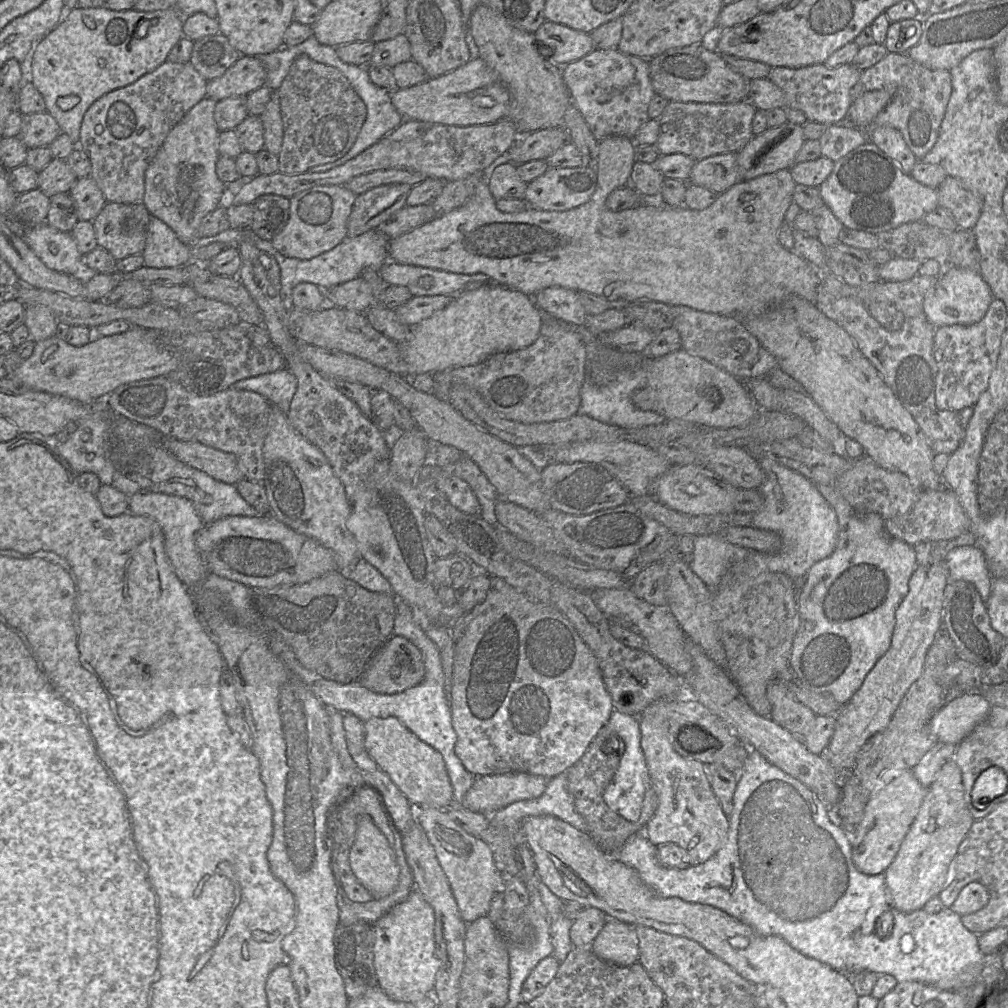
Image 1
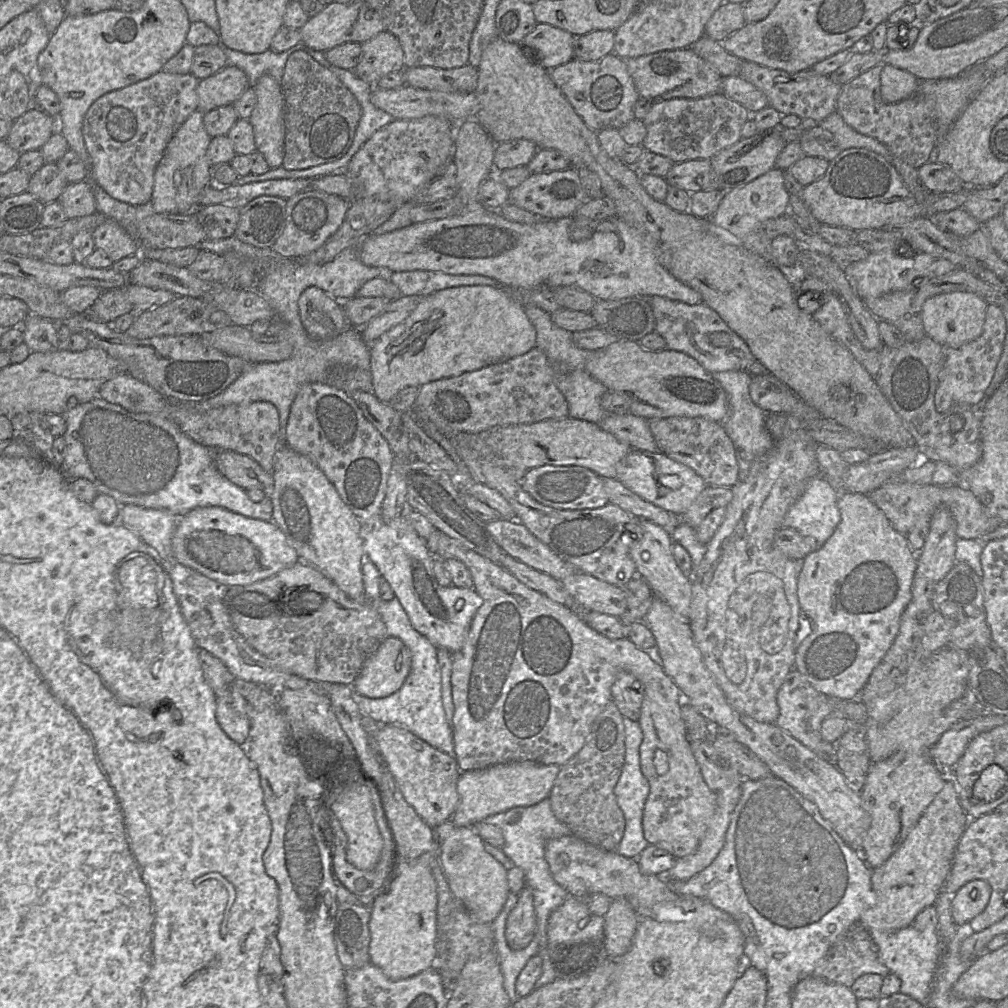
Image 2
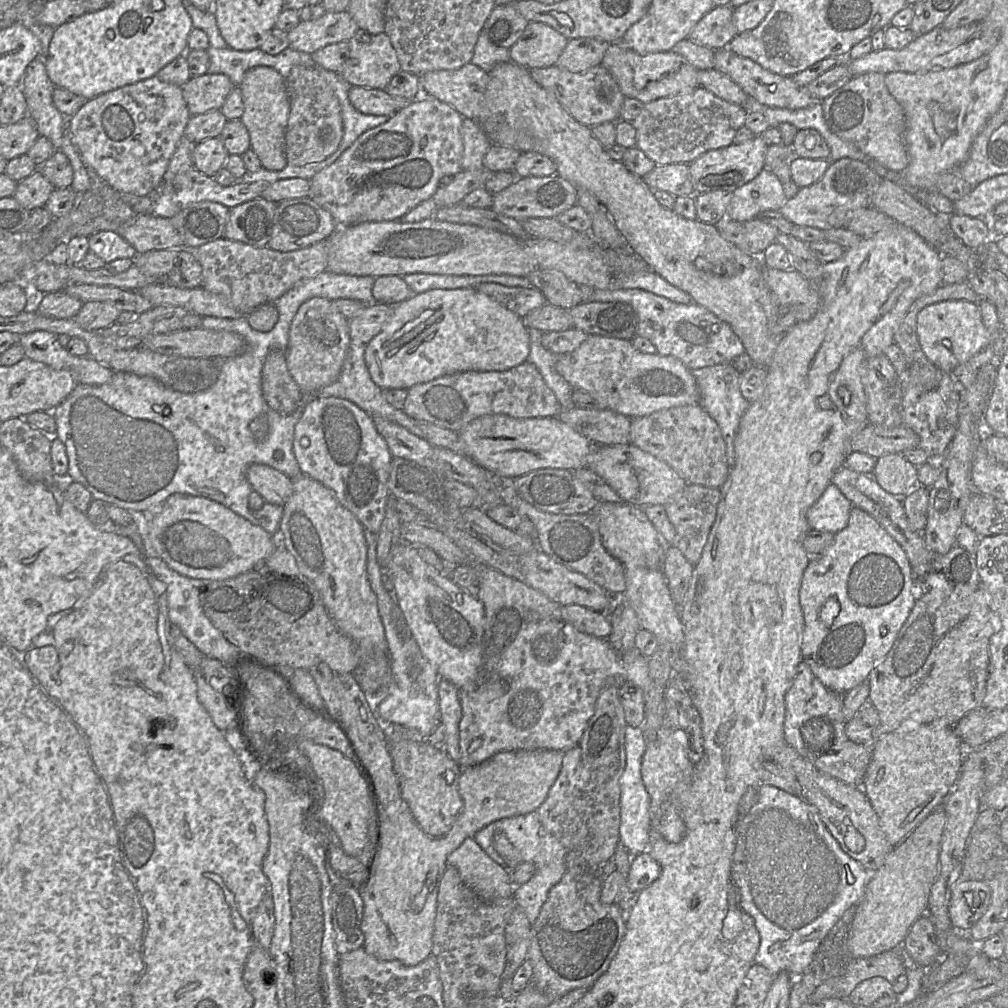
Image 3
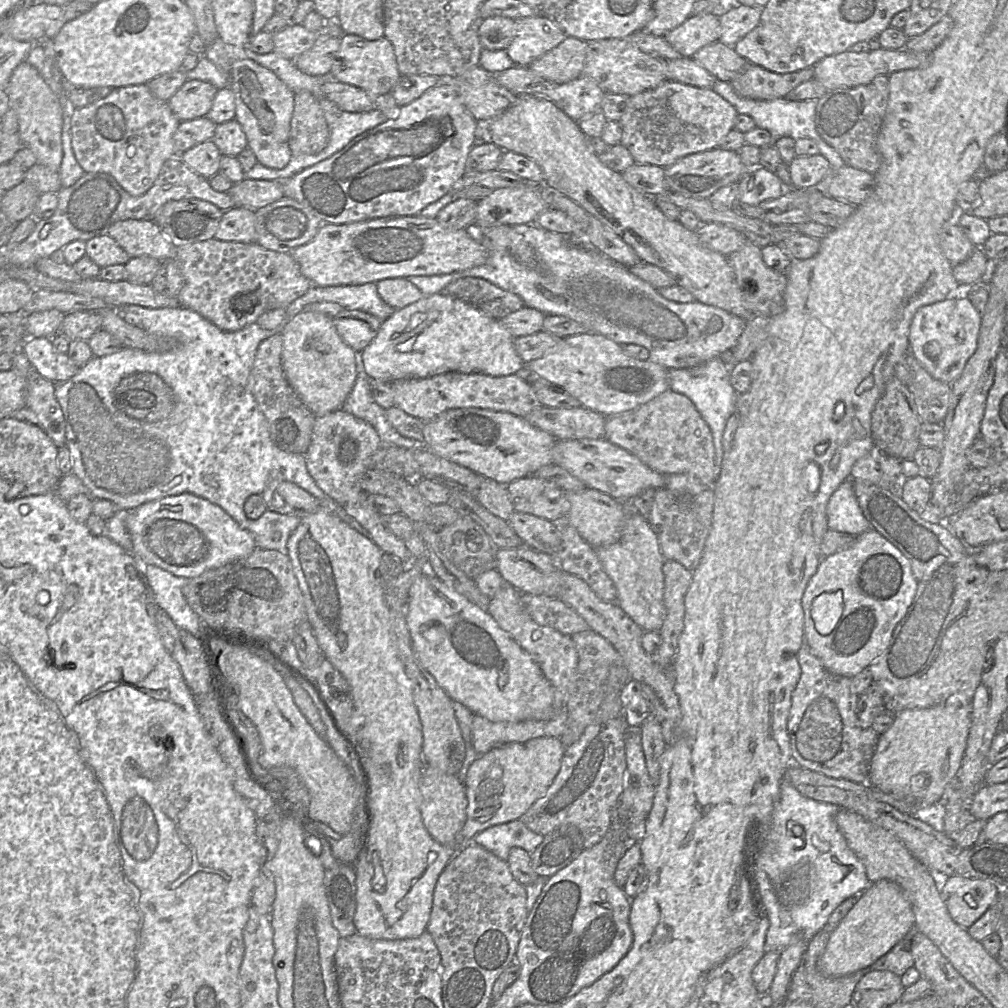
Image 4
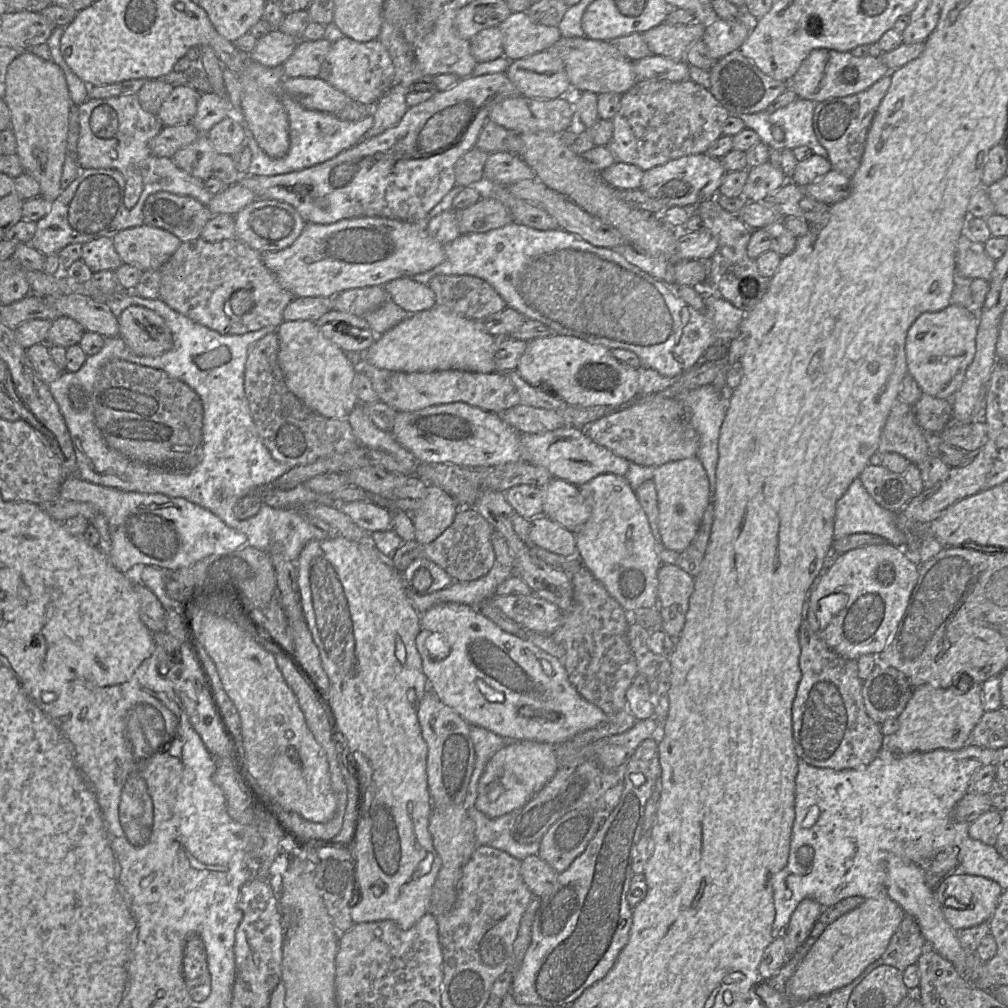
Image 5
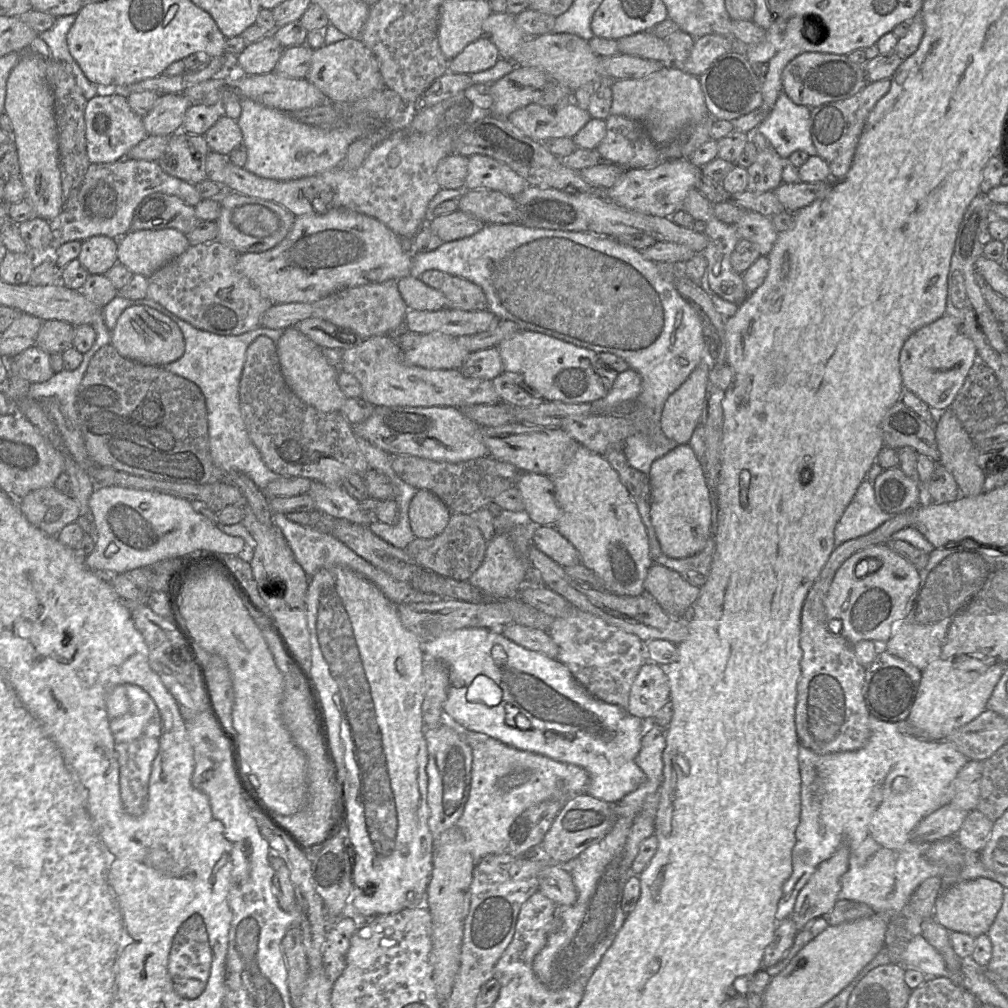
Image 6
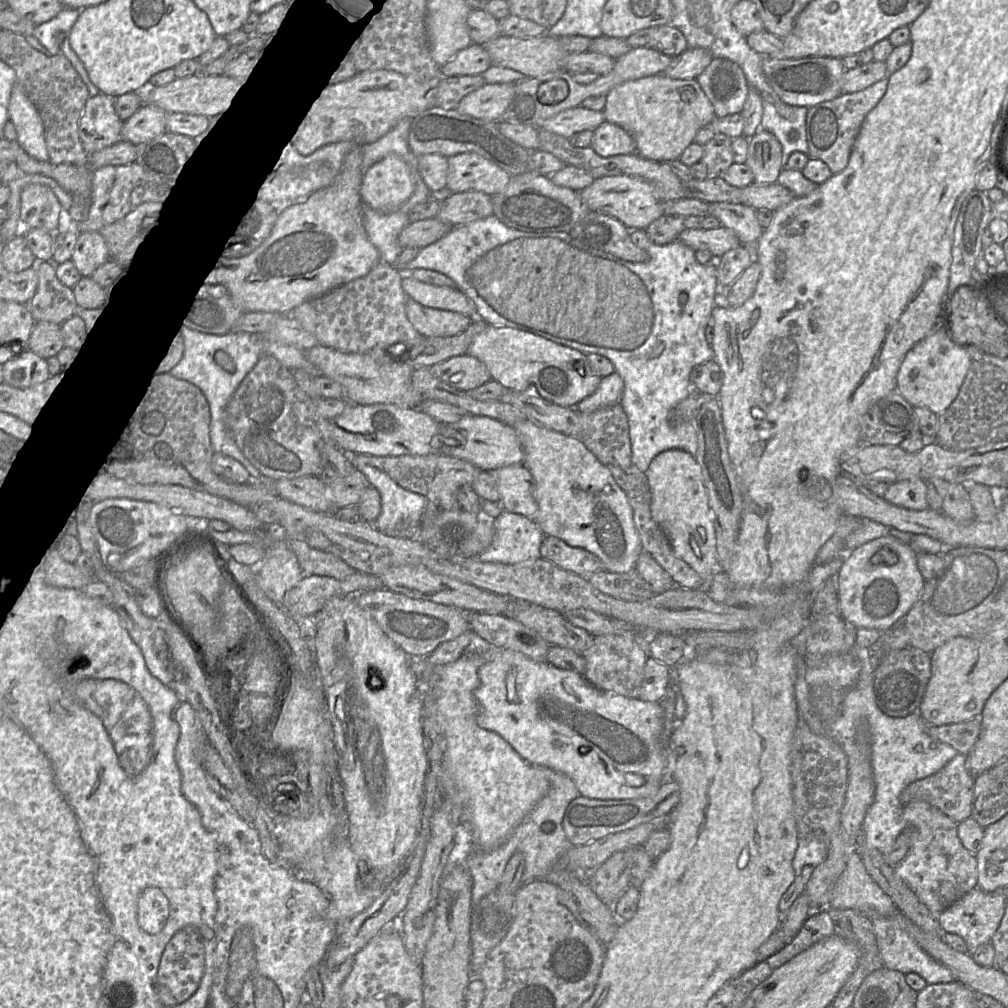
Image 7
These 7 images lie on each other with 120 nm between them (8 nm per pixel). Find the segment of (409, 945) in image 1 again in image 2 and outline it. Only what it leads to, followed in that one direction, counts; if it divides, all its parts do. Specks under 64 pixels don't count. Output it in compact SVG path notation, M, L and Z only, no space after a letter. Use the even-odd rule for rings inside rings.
M438 844L437 852L424 853L410 861L398 858L388 889L370 906L370 963L393 981L412 977L436 963L437 888L431 866L437 859Z

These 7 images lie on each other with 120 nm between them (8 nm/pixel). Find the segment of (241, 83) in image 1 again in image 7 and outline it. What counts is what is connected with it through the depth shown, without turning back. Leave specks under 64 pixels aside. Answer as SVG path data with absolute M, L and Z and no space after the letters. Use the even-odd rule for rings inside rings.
M144 103L130 118L123 121L121 141L134 145L147 142L167 131L167 113L151 103Z

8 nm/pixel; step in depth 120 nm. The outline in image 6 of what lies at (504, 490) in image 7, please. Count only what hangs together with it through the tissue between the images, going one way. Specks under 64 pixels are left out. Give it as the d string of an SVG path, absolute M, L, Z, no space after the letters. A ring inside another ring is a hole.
M522 472L515 487L520 491L524 511L539 526L554 525L561 515L551 477Z

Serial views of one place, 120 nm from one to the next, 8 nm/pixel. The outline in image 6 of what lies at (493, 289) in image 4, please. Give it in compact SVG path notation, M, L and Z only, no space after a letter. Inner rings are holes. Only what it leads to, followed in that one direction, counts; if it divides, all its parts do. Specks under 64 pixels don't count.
M427 270L419 279L442 292L447 299L446 309L481 311L488 309L486 295L477 284L440 270Z

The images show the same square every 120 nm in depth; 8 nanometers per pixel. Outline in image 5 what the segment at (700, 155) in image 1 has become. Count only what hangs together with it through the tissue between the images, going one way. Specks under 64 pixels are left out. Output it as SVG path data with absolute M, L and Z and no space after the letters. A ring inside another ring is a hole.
M638 80L631 89L622 94L620 108L611 119L613 134L605 146L608 147L616 162L633 164L645 171L683 156L705 153L723 135L723 124L729 116L728 110L708 89L691 80L682 82Z

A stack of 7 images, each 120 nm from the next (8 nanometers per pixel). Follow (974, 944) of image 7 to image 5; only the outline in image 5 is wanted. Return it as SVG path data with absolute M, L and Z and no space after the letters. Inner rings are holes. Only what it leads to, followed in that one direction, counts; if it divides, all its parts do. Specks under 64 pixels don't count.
M950 874L936 887L936 898L946 921L957 931L989 921L1003 892L994 880L968 874Z

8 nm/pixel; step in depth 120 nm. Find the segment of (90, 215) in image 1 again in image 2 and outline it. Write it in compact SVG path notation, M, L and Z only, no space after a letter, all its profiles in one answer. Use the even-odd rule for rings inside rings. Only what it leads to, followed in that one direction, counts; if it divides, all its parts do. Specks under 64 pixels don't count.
M90 178L77 183L69 183L57 201L61 204L67 219L97 212Z

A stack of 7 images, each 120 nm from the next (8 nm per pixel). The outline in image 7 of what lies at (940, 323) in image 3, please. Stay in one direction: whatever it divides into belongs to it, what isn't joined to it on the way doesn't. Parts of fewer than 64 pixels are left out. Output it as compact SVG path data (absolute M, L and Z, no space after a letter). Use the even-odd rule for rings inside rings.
M937 327L905 355L897 373L896 390L911 406L924 407L936 415L940 415L948 409L957 397L971 363L969 350L964 350L955 345Z

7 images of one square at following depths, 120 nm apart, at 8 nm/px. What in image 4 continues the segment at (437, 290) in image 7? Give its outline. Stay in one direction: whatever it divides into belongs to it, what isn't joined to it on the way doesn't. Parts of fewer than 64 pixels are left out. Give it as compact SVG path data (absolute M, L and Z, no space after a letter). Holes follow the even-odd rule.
M387 278L376 282L382 300L394 309L404 308L419 299L423 293L406 278Z

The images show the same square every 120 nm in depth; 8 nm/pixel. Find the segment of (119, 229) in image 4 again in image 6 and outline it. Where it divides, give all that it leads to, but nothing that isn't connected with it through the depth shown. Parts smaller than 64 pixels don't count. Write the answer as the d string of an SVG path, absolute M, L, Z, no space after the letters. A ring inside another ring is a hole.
M176 229L129 231L118 240L118 263L133 274L149 277L190 246Z

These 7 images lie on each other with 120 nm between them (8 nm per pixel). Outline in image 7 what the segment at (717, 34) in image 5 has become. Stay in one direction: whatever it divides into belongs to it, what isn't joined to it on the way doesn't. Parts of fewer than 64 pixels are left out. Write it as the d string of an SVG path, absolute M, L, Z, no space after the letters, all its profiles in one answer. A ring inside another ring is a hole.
M688 48L681 55L672 58L663 74L672 79L696 80L712 60L713 56L708 50Z

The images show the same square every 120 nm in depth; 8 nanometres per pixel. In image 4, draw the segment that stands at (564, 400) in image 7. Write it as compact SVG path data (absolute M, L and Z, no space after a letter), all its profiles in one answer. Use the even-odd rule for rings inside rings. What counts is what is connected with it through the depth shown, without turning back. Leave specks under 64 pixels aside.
M582 333L560 339L543 357L525 366L581 402L581 406L606 417L633 410L669 390L668 369L650 360L628 356L623 346L596 333Z

